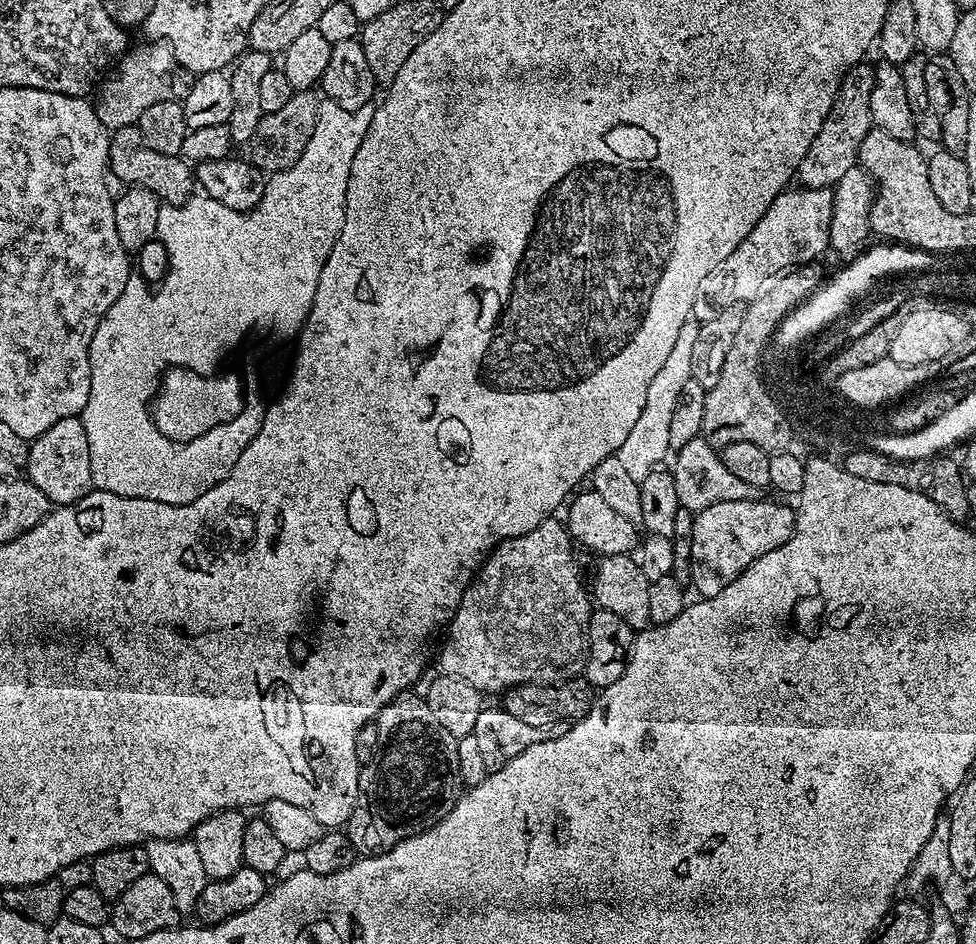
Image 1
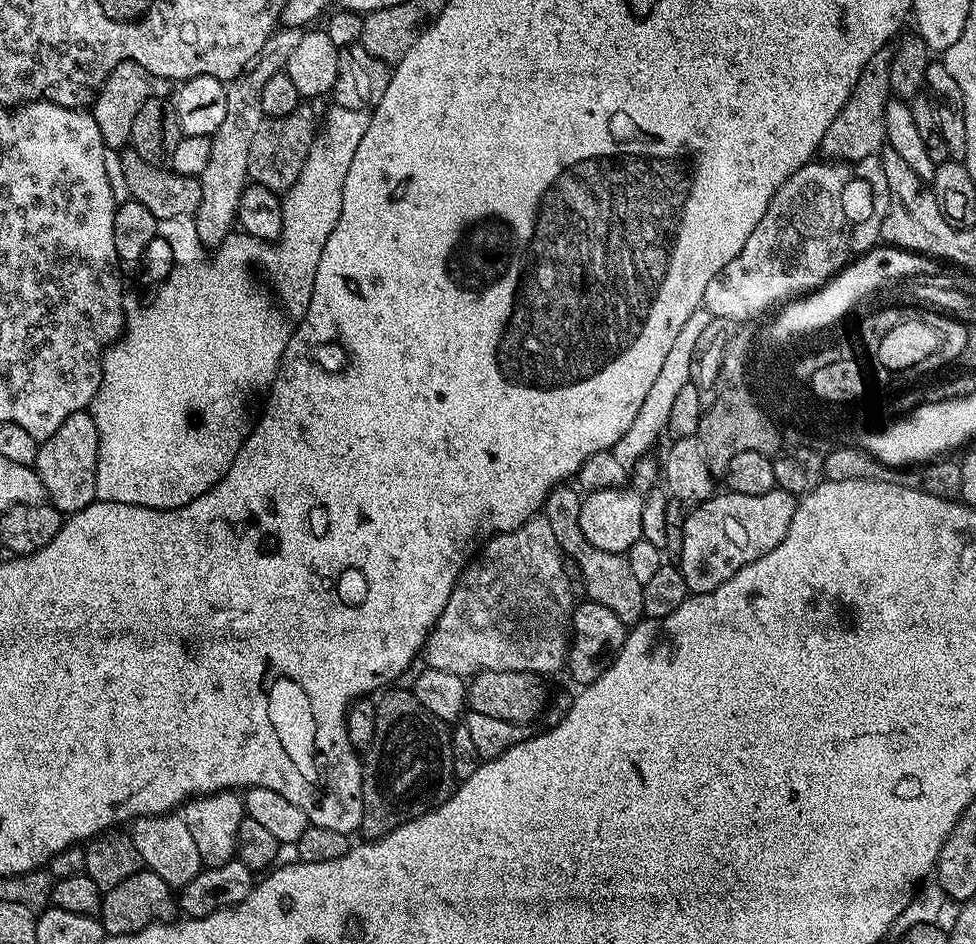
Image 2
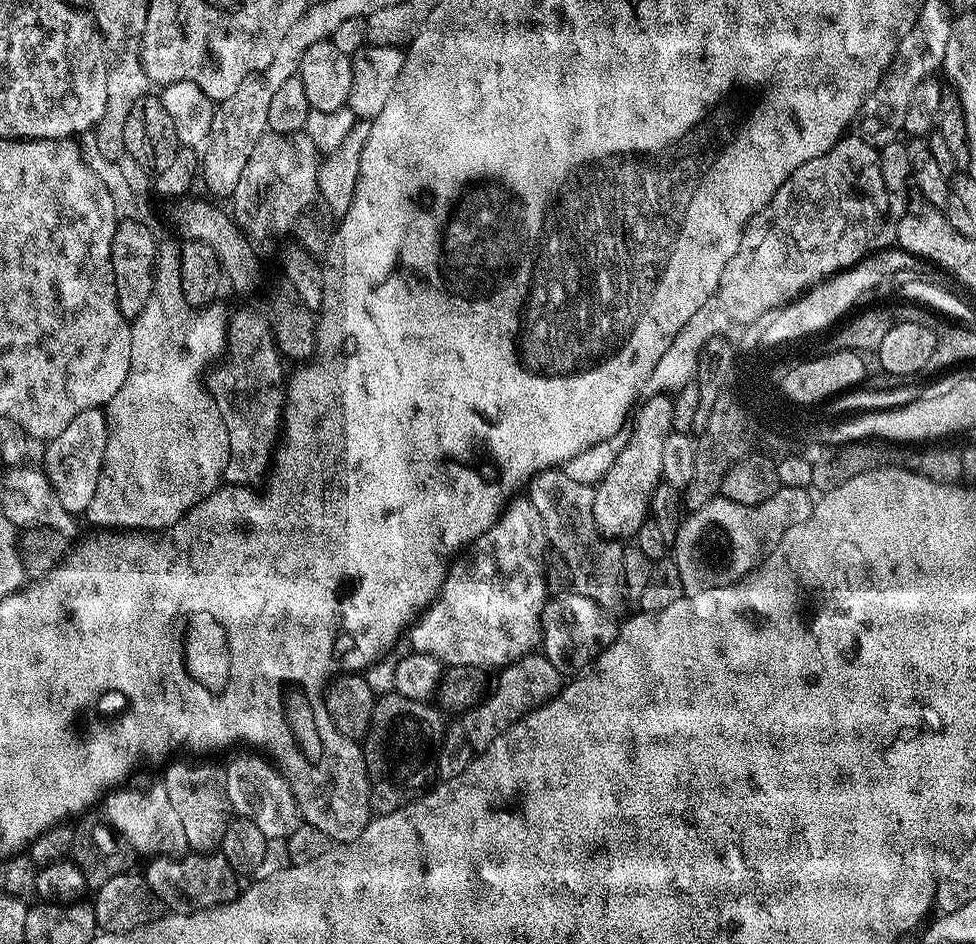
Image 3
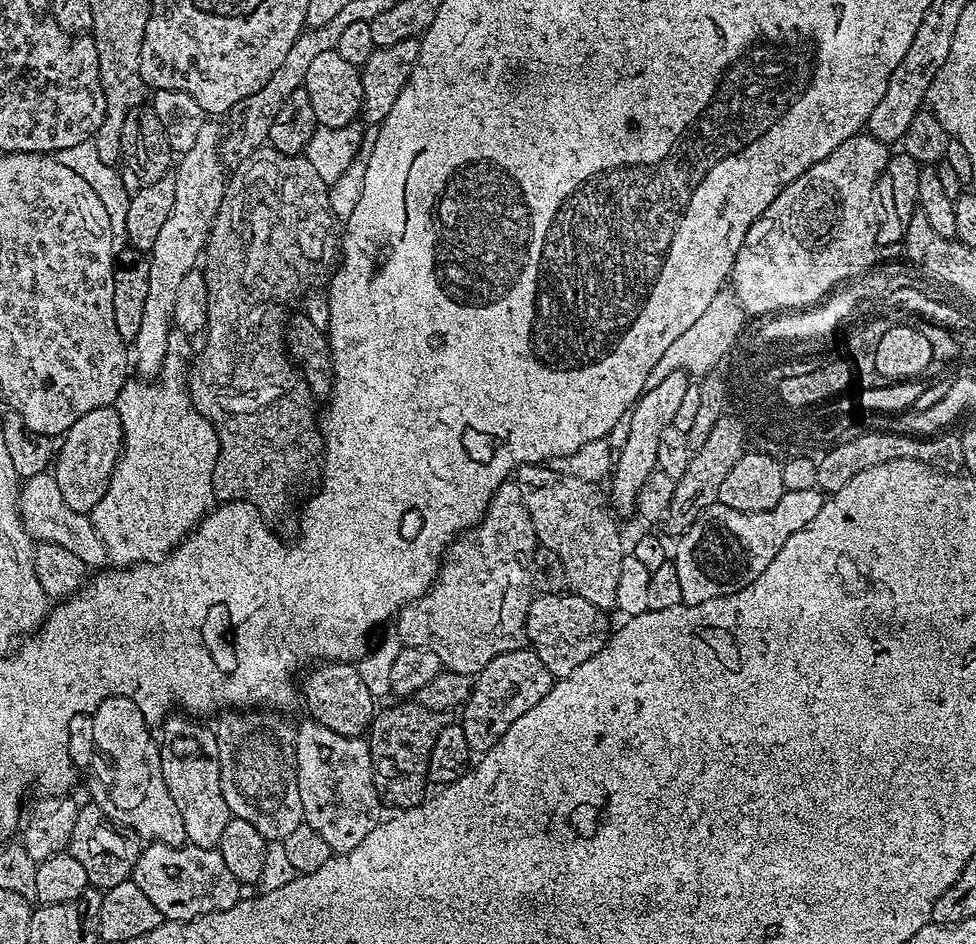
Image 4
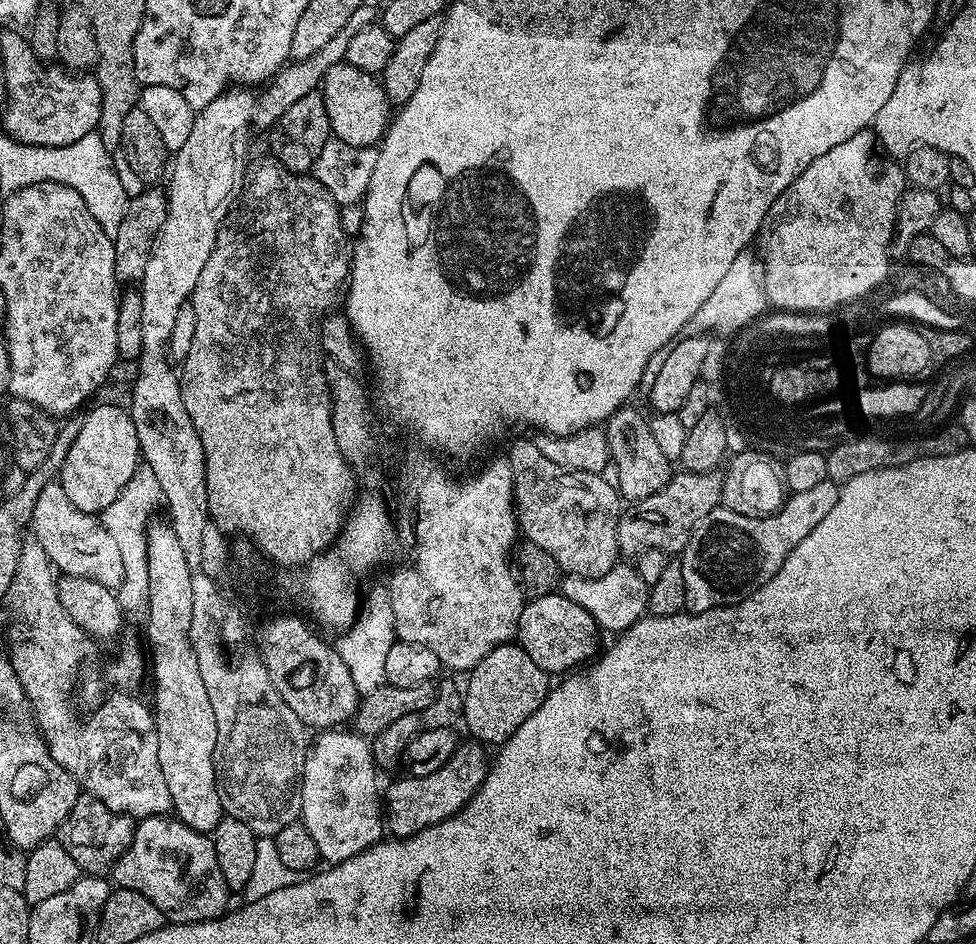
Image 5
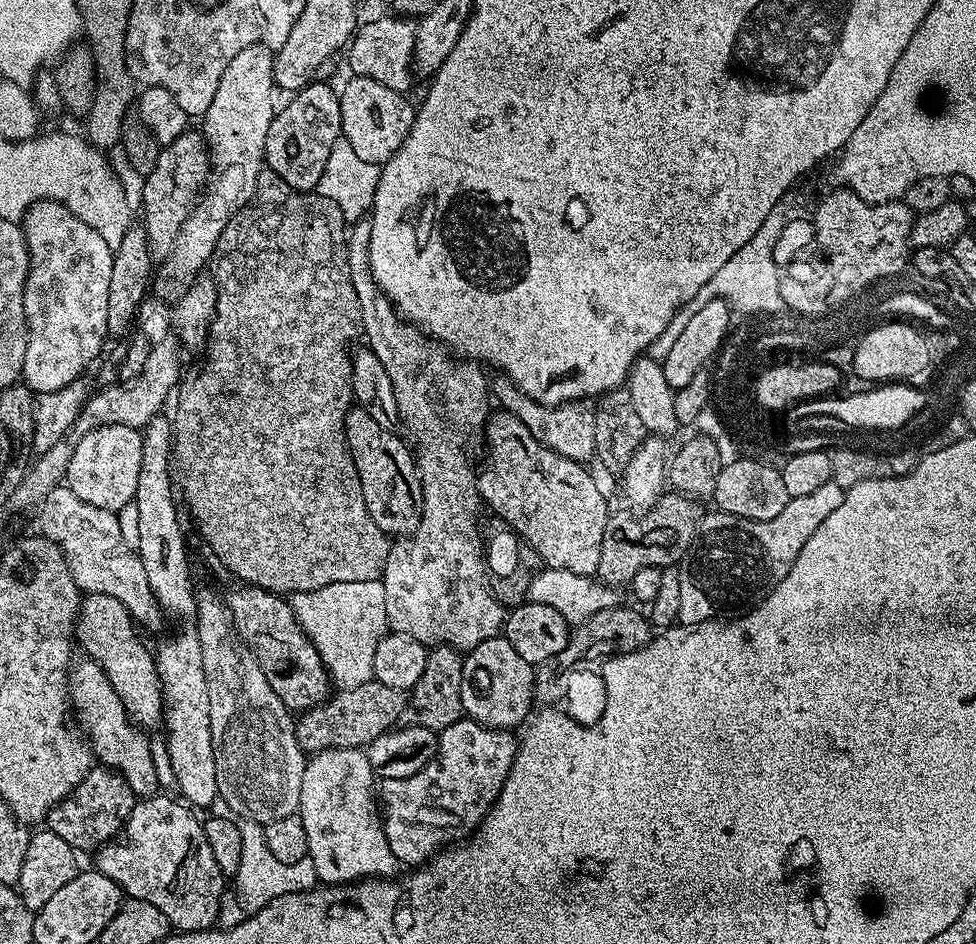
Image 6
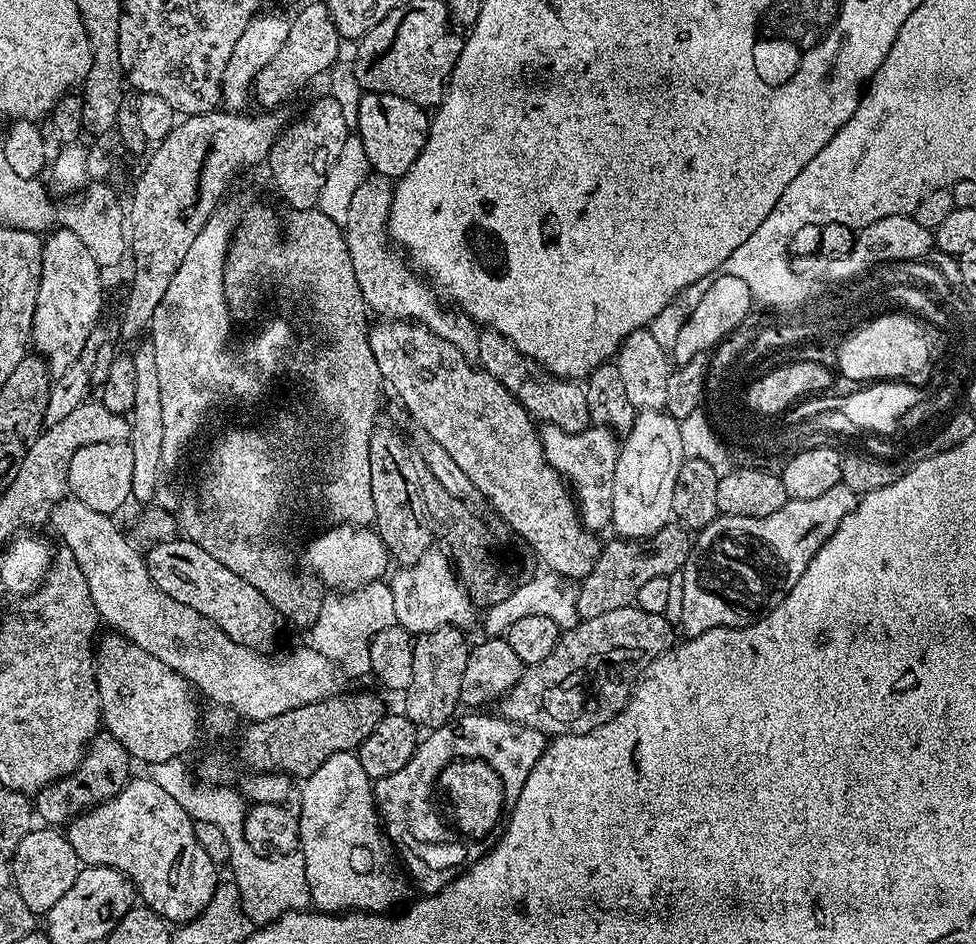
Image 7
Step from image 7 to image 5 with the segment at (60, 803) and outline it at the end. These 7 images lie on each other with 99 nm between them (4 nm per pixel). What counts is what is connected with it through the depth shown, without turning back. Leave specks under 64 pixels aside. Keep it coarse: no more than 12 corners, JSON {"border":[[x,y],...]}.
{"border":[[81,794],[58,839],[81,873],[104,876],[137,821]]}

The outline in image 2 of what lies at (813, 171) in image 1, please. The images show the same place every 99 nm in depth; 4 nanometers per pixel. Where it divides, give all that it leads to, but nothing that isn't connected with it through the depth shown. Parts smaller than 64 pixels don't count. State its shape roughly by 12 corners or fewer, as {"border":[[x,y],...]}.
{"border":[[893,49],[866,62],[820,152],[855,162],[885,147]]}

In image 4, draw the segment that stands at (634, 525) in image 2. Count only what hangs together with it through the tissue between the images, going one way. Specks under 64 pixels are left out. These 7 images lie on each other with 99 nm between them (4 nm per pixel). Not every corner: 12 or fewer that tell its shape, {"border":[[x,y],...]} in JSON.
{"border":[[669,374],[632,405],[610,504],[637,511],[690,377]]}

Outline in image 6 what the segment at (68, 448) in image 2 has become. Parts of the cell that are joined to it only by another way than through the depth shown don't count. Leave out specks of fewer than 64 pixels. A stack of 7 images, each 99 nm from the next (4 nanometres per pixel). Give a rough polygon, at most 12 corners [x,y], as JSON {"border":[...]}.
{"border":[[98,426],[73,443],[66,487],[119,514],[135,501],[141,429]]}

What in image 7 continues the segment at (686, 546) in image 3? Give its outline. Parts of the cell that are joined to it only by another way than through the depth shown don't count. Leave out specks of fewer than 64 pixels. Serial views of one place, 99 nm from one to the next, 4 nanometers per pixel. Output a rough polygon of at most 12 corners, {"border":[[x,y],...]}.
{"border":[[839,484],[695,533],[678,625],[774,610],[855,510]]}

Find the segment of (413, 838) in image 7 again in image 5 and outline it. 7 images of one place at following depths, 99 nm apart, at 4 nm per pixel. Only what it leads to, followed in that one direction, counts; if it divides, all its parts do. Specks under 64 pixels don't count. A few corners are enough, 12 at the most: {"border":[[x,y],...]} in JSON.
{"border":[[479,742],[434,774],[404,774],[382,796],[386,828],[407,838],[456,815],[488,777]]}

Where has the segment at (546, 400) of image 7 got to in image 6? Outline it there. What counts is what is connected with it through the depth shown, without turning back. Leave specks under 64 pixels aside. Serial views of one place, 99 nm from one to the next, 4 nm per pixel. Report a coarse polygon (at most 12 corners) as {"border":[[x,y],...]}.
{"border":[[507,376],[490,392],[550,450],[597,455],[591,403],[530,400]]}

